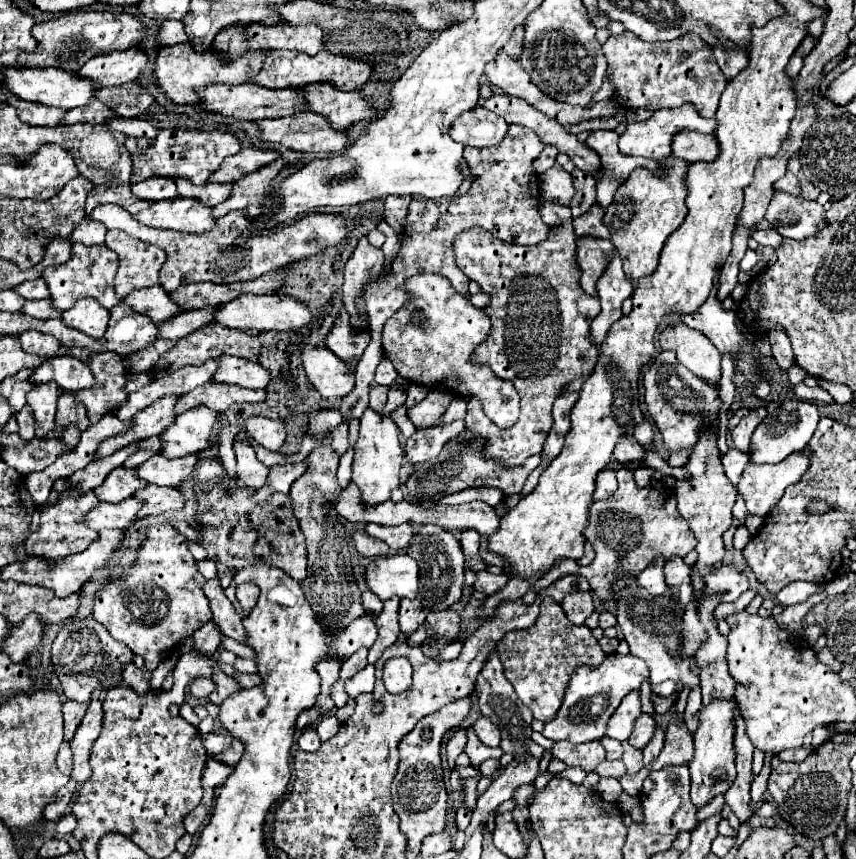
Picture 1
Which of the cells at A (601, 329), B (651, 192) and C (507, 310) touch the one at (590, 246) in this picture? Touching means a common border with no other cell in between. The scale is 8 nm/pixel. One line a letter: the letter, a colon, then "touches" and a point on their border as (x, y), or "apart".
A: touches (604, 271)
B: touches (613, 244)
C: touches (580, 271)

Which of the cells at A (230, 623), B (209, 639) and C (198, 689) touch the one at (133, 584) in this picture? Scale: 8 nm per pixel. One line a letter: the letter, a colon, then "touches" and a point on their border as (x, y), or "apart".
A: touches (207, 598)
B: touches (201, 626)
C: apart

